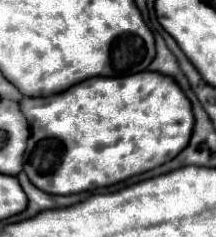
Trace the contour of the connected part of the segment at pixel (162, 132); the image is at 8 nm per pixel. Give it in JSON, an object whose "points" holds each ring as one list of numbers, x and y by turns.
{"points":[[150,70,120,78,88,78,86,82,80,82,78,86,54,96,24,98,20,106,32,130,24,172,34,186,48,194,66,196,88,192,154,170,156,166,176,158,188,146,194,130,192,106,180,86,170,76]]}

